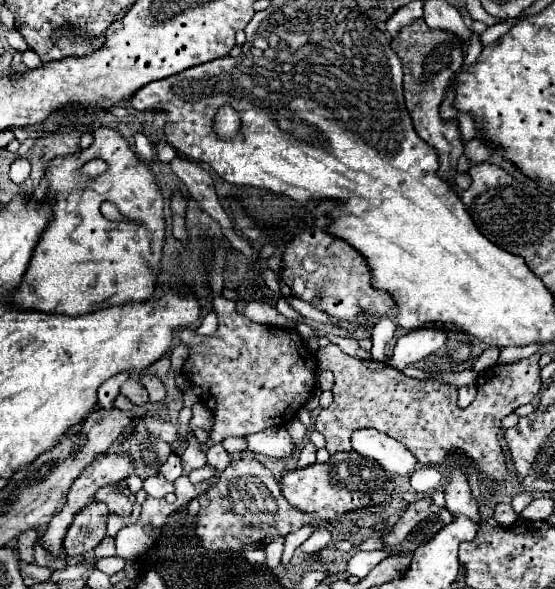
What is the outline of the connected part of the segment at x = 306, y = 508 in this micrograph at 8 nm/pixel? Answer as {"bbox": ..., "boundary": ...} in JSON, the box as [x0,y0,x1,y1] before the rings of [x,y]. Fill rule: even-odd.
{"bbox":[280,451,394,523],"boundary":[[[352,451],[334,453],[328,463],[314,463],[302,469],[284,471],[280,477],[280,489],[292,507],[308,513],[316,523],[332,523],[344,511],[390,501],[394,491],[392,479],[394,475],[382,471],[378,463]]]}

